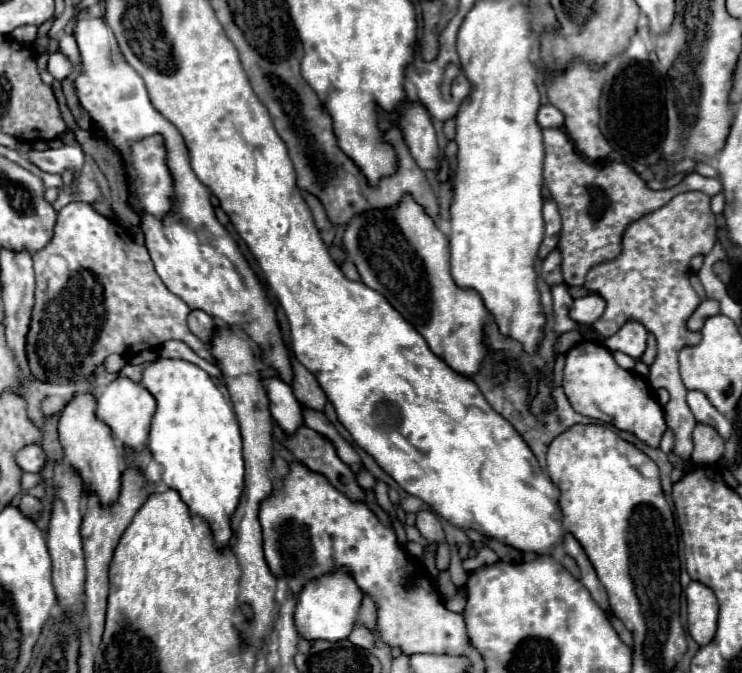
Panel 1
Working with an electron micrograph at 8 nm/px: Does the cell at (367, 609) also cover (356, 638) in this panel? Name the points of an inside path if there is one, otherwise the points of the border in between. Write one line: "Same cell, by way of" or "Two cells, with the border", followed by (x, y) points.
Two cells, with the border (357, 623), (361, 624), (362, 626), (365, 626), (366, 628), (368, 628), (368, 630), (376, 632)

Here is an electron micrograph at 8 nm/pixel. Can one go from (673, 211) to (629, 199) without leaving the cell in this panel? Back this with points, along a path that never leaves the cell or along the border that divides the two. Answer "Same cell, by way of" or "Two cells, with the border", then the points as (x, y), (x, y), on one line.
Two cells, with the border (628, 228), (632, 222), (639, 220), (642, 216), (646, 216), (646, 214), (650, 214), (650, 212), (665, 206), (674, 196), (692, 191)

